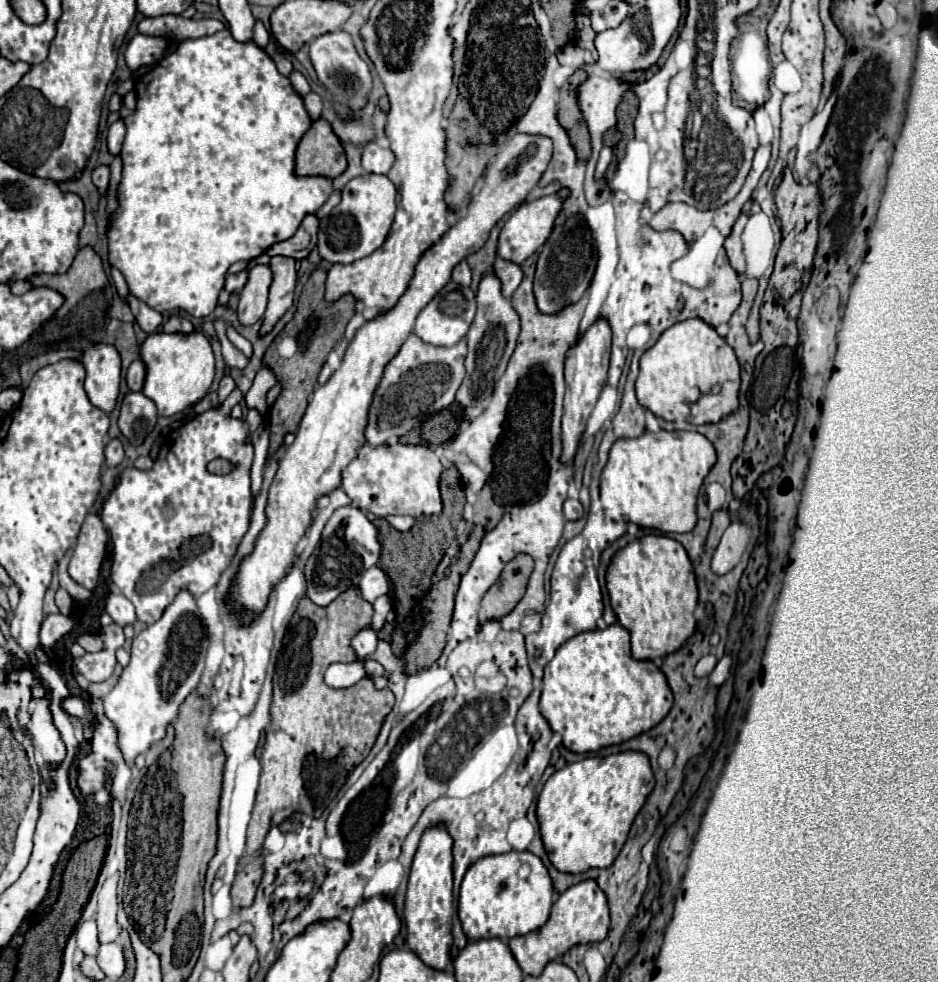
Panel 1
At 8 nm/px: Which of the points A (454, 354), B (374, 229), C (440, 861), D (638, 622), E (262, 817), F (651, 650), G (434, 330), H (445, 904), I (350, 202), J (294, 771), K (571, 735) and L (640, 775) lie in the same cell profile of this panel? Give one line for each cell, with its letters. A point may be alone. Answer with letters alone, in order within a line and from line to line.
A
B I
C H
D F
E J
G
K
L

